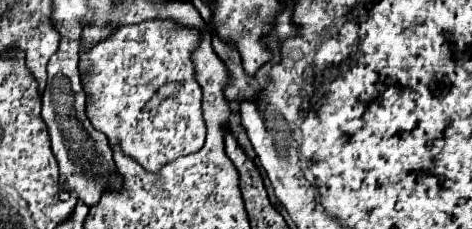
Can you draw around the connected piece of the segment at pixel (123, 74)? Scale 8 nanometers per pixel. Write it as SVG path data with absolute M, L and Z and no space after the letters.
M148 19L136 25L120 25L110 37L90 47L82 47L80 51L86 87L86 115L90 123L108 137L110 147L120 147L124 155L138 161L150 173L158 173L166 163L196 153L204 145L206 123L202 117L202 87L194 77L196 67L192 61L192 51L200 41L200 29L182 25L174 19Z

